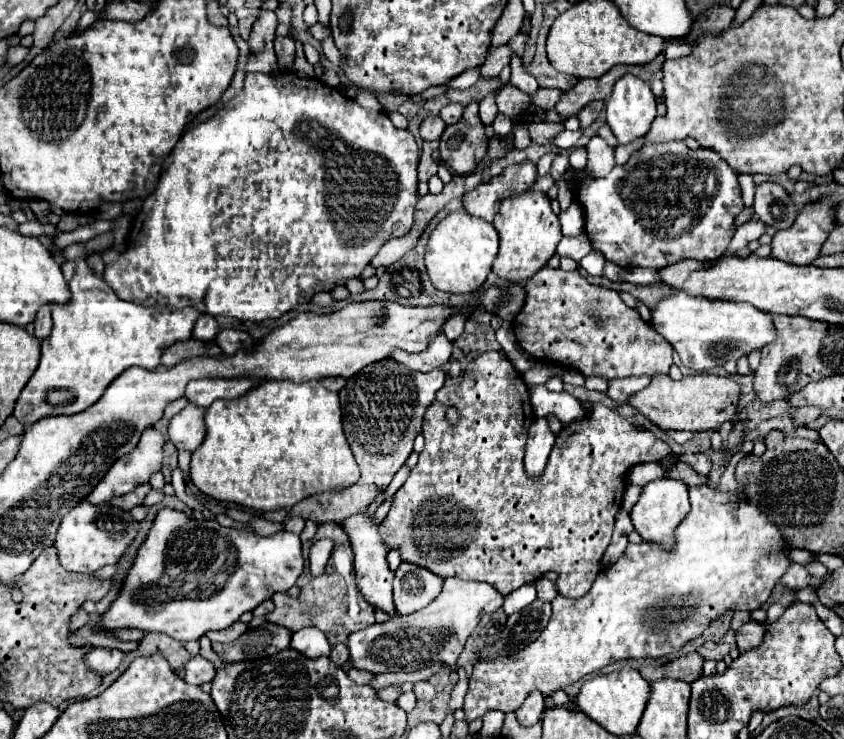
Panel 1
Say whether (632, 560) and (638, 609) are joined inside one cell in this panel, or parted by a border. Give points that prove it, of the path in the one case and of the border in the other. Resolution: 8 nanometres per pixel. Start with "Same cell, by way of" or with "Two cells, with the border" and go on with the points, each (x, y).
Same cell, by way of (631, 585)

